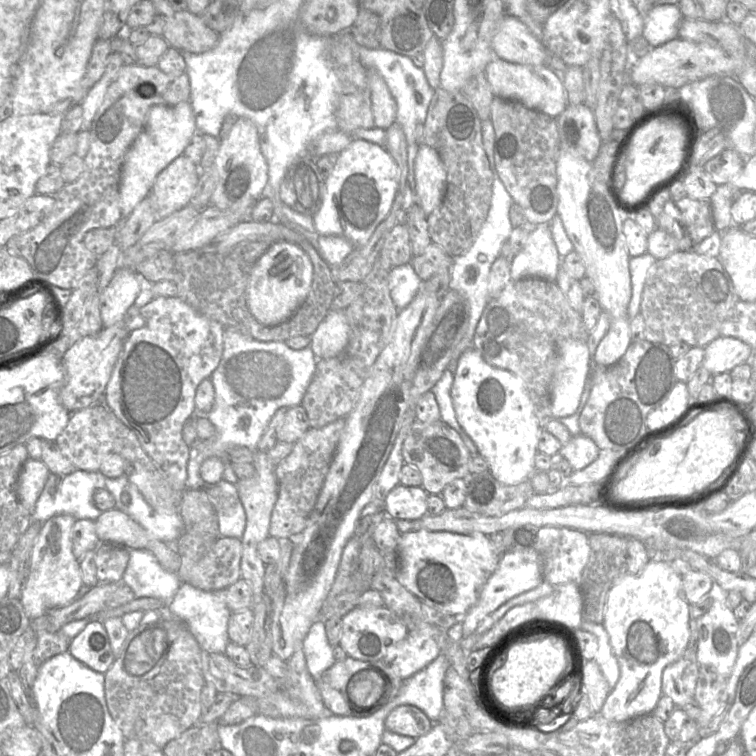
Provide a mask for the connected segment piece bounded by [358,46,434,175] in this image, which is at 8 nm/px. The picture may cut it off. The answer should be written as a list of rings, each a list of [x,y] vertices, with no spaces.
[[[360,46],[358,49],[358,58],[367,69],[377,71],[384,78],[392,96],[396,101],[397,117],[395,122],[401,126],[405,134],[408,146],[408,169],[413,169],[414,175],[414,162],[420,146],[420,143],[416,140],[415,133],[418,125],[424,126],[428,108],[434,95],[434,89],[430,86],[423,68],[418,68],[409,56],[401,55],[385,48],[367,48]]]

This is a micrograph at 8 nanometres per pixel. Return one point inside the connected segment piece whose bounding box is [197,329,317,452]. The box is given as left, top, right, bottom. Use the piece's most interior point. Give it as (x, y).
(254, 379)

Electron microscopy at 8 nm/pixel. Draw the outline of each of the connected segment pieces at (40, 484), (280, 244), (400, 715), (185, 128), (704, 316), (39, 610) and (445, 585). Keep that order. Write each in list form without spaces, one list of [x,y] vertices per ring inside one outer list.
[[[32,458],[23,464],[16,483],[16,494],[21,505],[31,514],[50,475],[47,466]]]
[[[276,241],[254,264],[246,290],[252,316],[265,326],[287,321],[305,300],[313,280],[313,265],[306,252],[288,241]]]
[[[400,705],[394,708],[385,719],[387,730],[416,739],[427,734],[433,724],[421,709],[413,705]]]
[[[190,100],[174,106],[155,105],[149,110],[144,130],[124,157],[119,185],[122,218],[129,216],[138,203],[149,195],[158,174],[175,158],[183,155],[185,147],[196,132]]]
[[[678,250],[656,260],[647,273],[640,304],[640,314],[645,322],[644,338],[667,346],[685,342],[691,347],[704,348],[720,336],[722,323],[739,300],[732,279],[718,257],[701,255],[694,250]]]
[[[59,514],[42,524],[32,548],[30,569],[20,595],[24,611],[31,621],[73,602],[83,586],[80,562],[72,551],[72,527],[75,521],[69,514]]]
[[[423,529],[400,534],[397,554],[398,568],[394,573],[397,580],[421,602],[455,616],[463,616],[477,602],[481,588],[496,570],[500,559],[493,550],[489,536],[485,534],[465,535]]]

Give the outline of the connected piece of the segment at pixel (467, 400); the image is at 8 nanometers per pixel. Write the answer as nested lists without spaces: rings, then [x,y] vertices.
[[[472,347],[458,359],[451,398],[460,426],[475,443],[491,475],[505,486],[517,485],[535,472],[534,458],[542,428],[523,380],[487,364]]]

